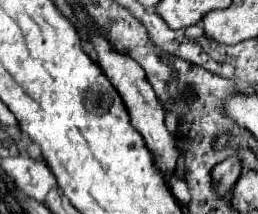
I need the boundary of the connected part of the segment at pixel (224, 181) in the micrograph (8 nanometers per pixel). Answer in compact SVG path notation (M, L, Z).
M238 155L228 157L220 165L216 165L214 171L212 171L212 177L214 177L214 183L216 183L216 191L218 193L226 193L228 187L238 181L240 173L242 173L242 165L240 165L240 157Z

